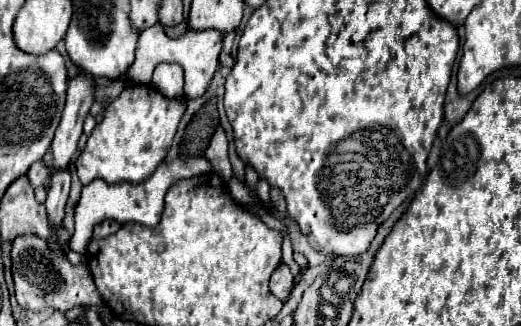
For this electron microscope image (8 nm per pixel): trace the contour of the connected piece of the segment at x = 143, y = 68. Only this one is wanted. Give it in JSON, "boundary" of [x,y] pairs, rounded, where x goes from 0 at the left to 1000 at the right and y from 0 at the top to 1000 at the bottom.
{"boundary":[[[303,74],[280,86],[269,104],[265,123],[265,147],[261,147],[261,184],[253,196],[253,209],[246,215],[246,233],[238,239],[242,252],[253,258],[286,261],[292,227],[303,190],[338,190],[353,209],[353,233],[357,233],[357,301],[380,301],[395,282],[415,209],[418,209],[418,172],[426,153],[426,104],[418,92],[361,92],[342,117],[322,117],[315,104],[315,86]]]}

